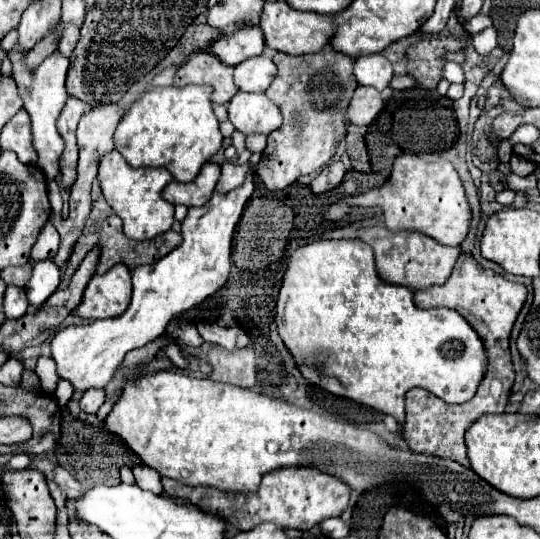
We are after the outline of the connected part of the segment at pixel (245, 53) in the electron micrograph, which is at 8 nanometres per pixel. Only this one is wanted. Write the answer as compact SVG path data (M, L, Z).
M259 26L243 28L231 36L223 36L211 48L211 52L227 66L237 66L239 62L263 54L265 38Z

